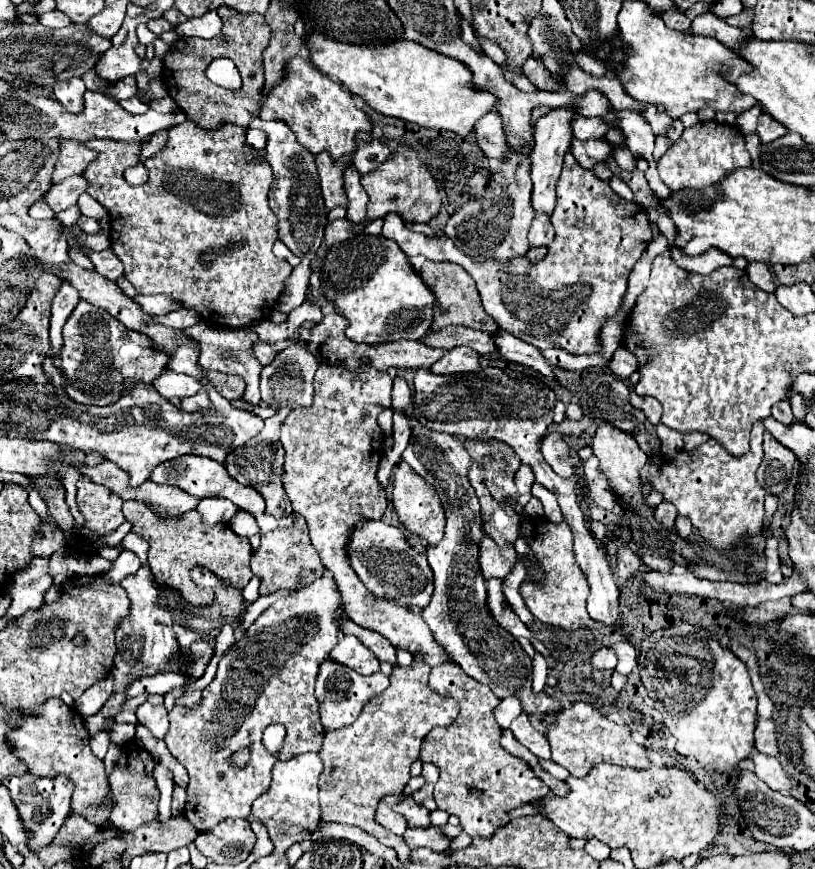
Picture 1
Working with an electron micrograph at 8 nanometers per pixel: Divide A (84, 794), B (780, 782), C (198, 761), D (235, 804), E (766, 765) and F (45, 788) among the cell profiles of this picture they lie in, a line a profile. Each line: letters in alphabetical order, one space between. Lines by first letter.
A
B E
C D
F

